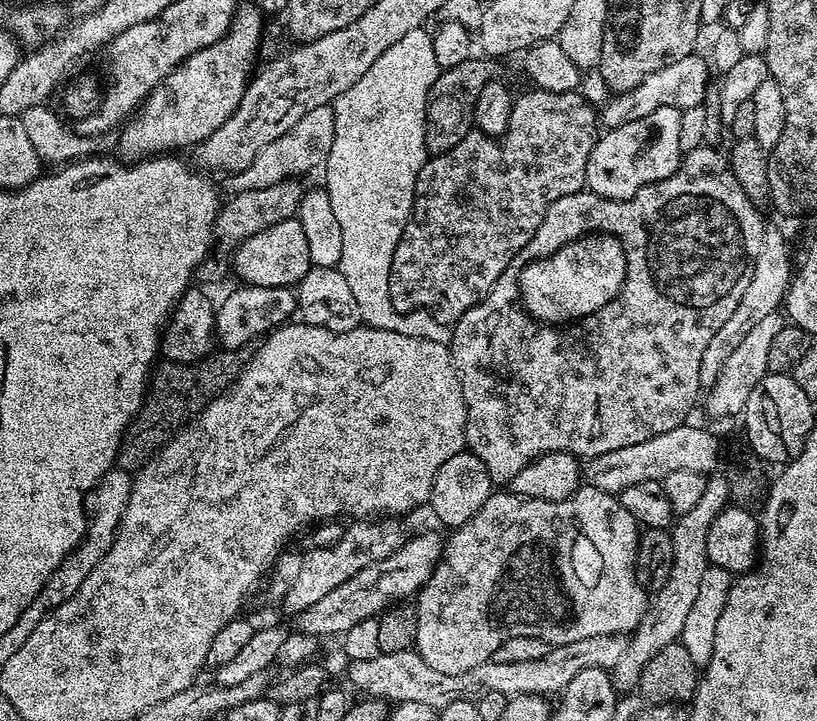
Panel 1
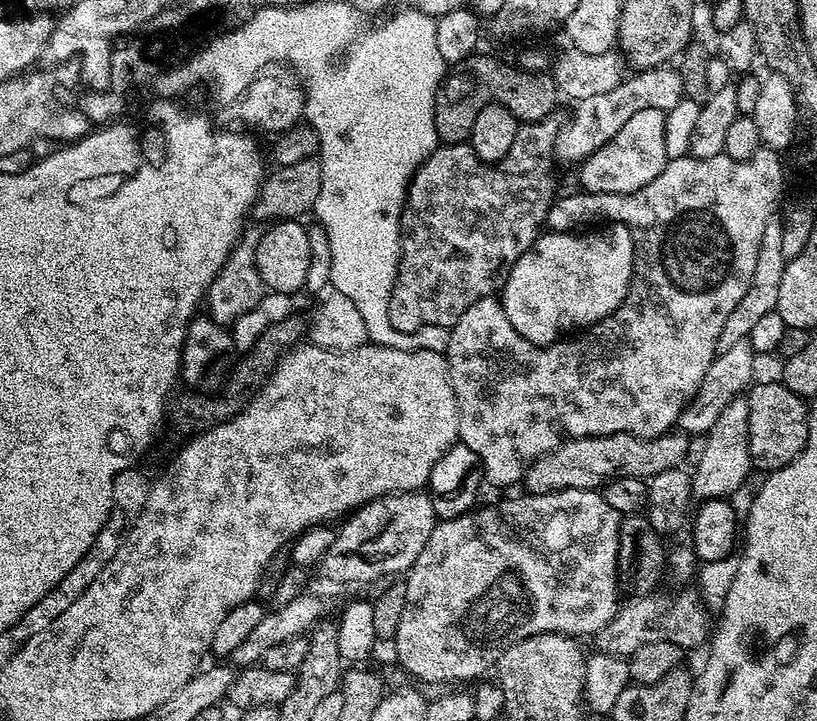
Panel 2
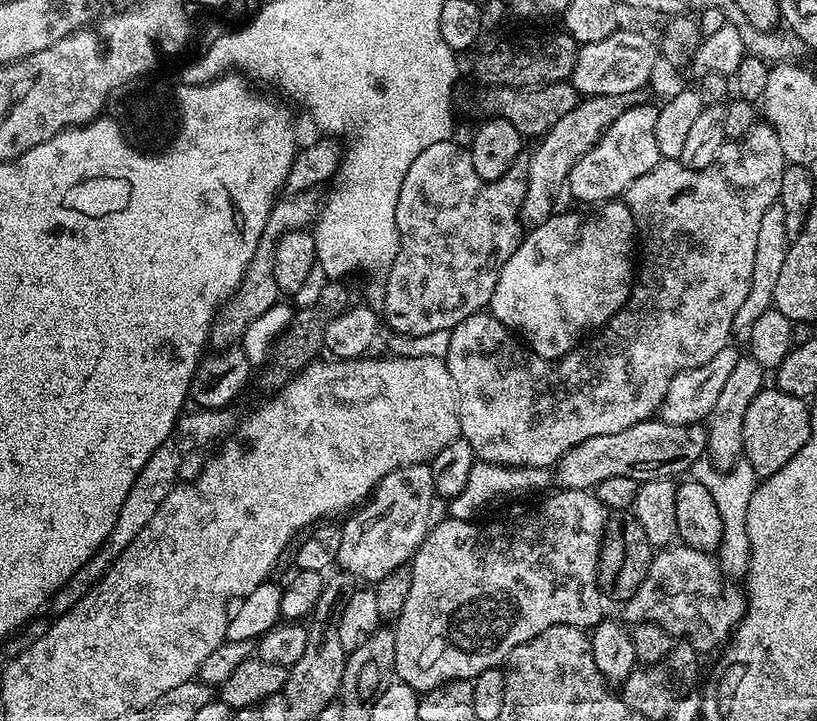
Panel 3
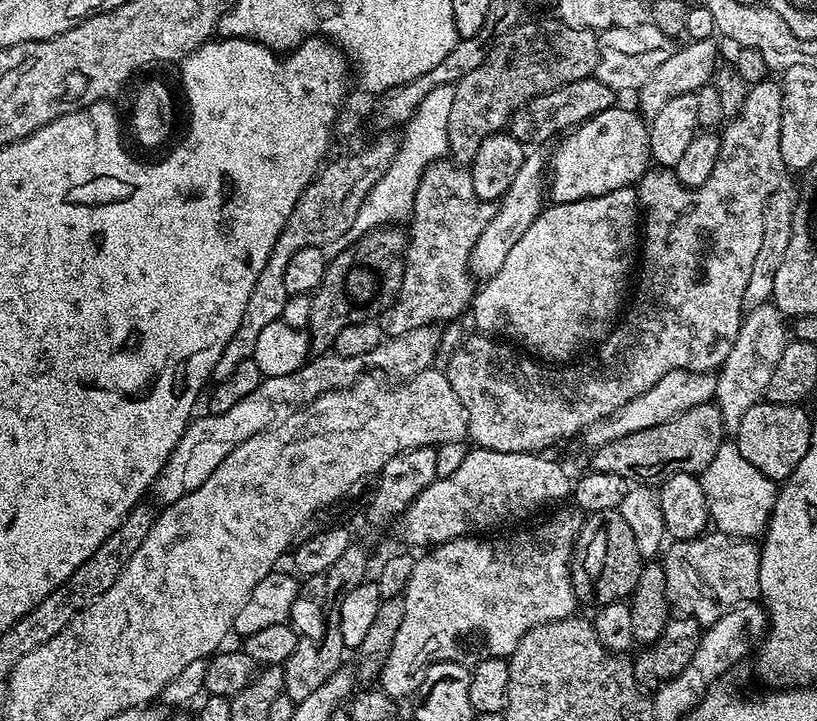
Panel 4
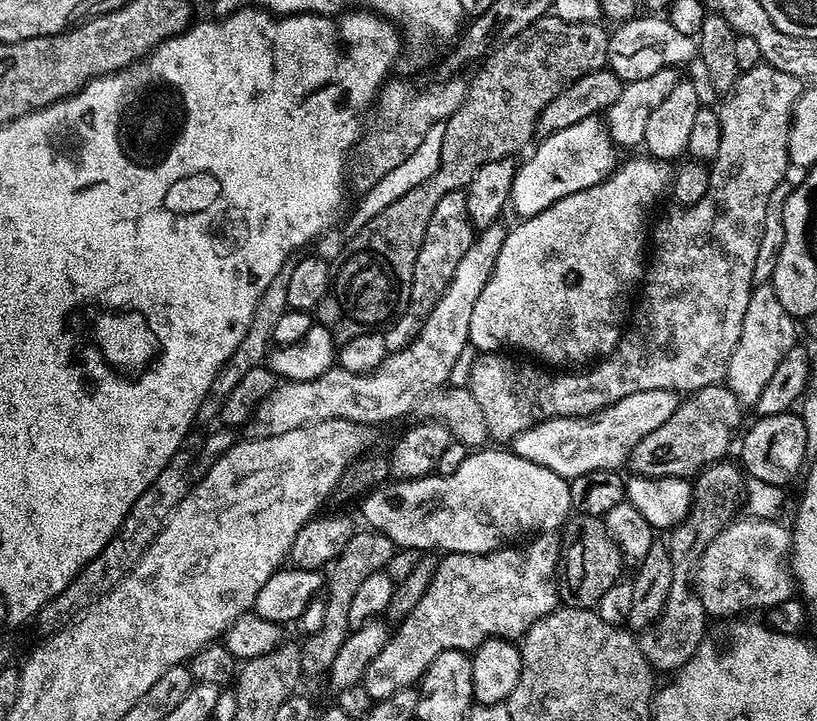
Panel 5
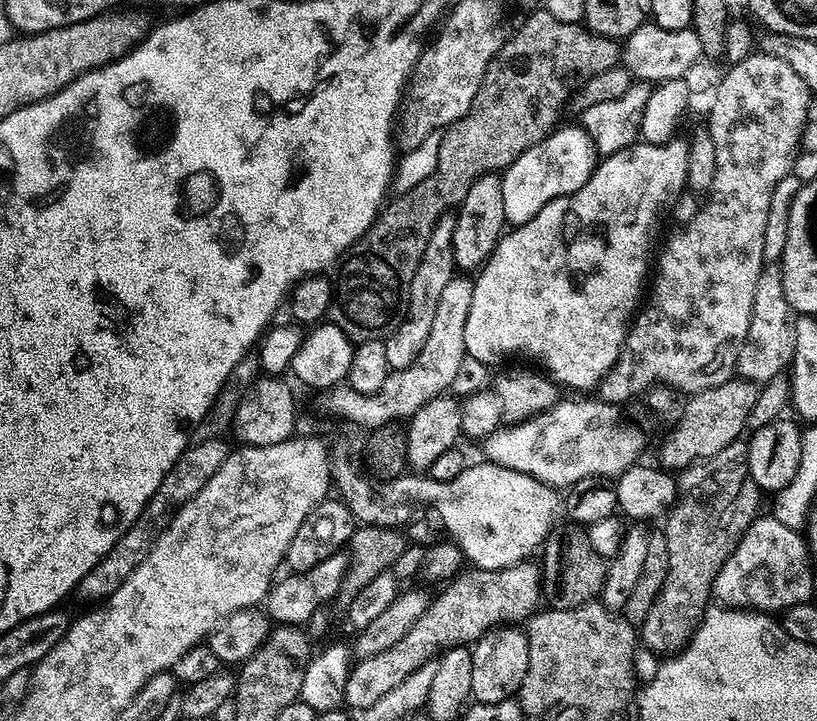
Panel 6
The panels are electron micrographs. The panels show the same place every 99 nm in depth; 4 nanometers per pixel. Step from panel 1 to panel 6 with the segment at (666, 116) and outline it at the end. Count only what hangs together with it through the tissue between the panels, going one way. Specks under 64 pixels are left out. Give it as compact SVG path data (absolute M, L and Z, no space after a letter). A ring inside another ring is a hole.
M557 127L551 136L534 145L531 152L524 152L511 166L504 169L502 183L507 219L516 226L533 220L551 200L557 200L559 196L571 193L583 184L586 173L595 172L597 163L596 143L583 127Z

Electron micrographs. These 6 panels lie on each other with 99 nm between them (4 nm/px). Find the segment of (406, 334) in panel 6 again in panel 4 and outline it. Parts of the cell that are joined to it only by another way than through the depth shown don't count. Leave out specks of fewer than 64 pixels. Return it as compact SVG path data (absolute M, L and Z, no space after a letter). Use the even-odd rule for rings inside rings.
M451 159L436 160L422 174L418 182L418 190L414 194L412 211L412 229L407 229L408 246L403 253L404 277L402 286L396 301L378 317L380 329L384 331L385 337L401 336L410 330L427 328L439 325L440 316L445 316L445 321L452 322L469 311L474 299L474 277L470 271L469 262L474 244L478 242L478 236L490 222L494 208L491 203L478 194L474 194L474 182L471 171Z

